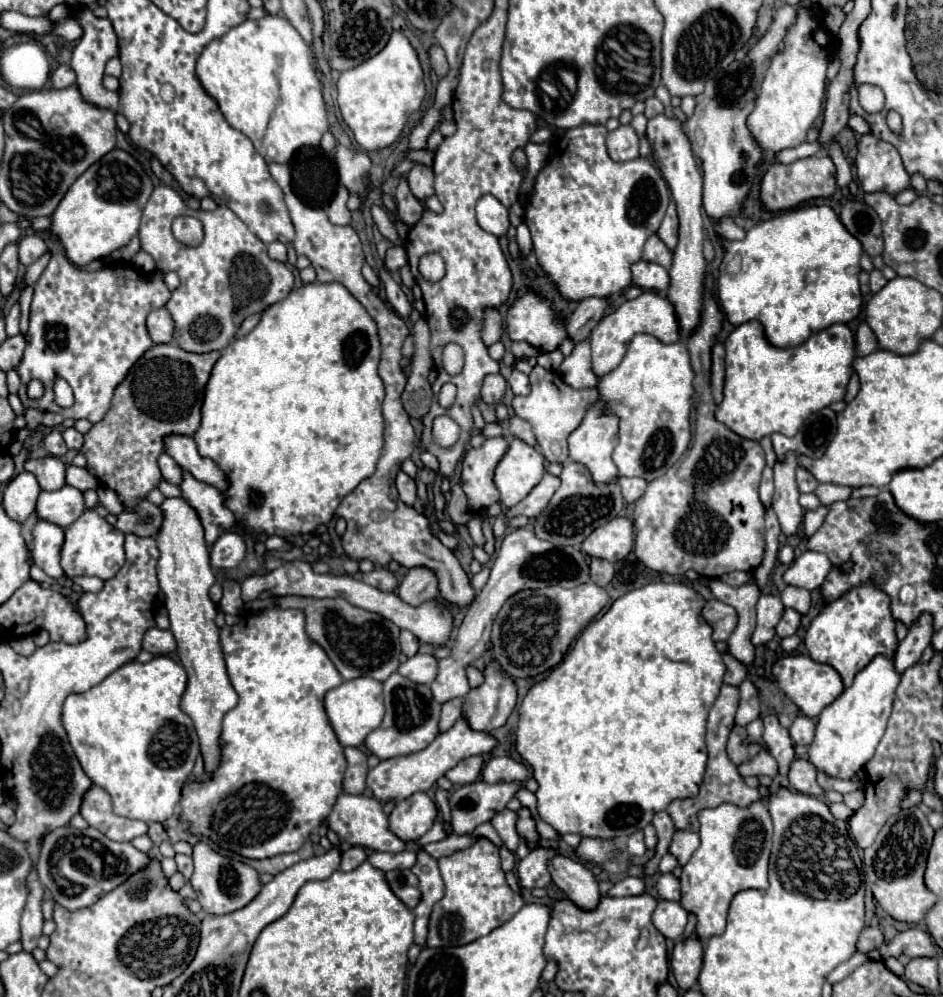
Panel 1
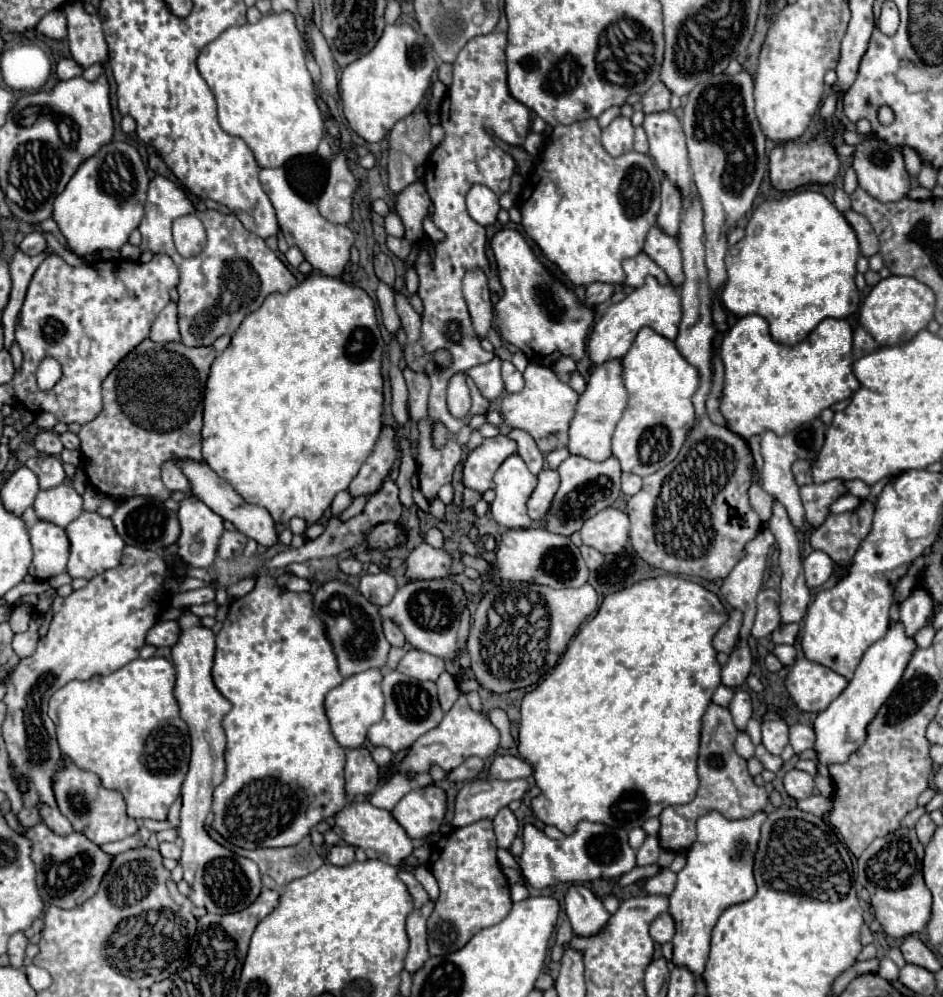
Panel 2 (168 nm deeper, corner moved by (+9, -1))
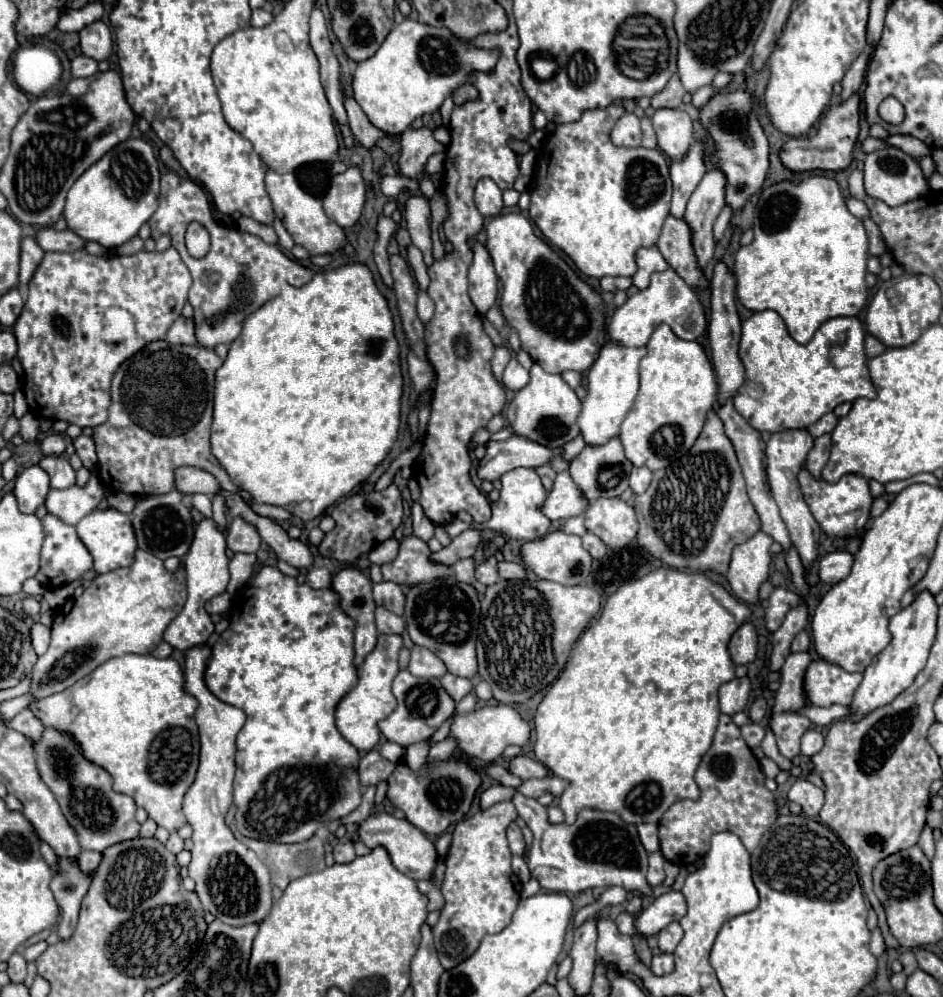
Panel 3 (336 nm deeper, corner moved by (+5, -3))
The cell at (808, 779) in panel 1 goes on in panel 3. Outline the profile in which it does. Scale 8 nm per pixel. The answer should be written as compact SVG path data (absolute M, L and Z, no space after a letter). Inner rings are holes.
M797 779L789 789L789 801L795 801L803 807L803 813L815 817L823 807L823 791L809 783L807 779Z

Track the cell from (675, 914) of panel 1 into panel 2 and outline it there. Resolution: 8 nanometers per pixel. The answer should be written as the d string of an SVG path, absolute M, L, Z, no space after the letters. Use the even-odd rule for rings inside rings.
M669 913L659 915L651 923L651 937L653 937L653 941L657 941L657 943L663 945L663 943L671 941L673 935L675 935L675 921L673 921L673 917Z

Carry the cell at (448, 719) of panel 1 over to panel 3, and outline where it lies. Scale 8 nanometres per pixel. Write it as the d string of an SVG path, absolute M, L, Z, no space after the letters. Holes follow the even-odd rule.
M445 673L445 675L441 677L441 685L443 685L443 689L451 695L451 699L453 699L455 703L459 703L459 701L473 689L473 685L471 685L469 679L457 677L457 675L453 675L453 673Z

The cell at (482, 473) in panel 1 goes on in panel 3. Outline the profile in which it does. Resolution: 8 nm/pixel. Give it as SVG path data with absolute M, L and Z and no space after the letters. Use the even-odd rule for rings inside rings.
M511 435L505 441L489 441L487 453L479 461L477 477L487 481L497 481L503 473L515 469L515 467L535 467L549 463L553 455L559 455L561 449L555 453L549 451L543 445L535 445L535 441L529 441L527 437Z

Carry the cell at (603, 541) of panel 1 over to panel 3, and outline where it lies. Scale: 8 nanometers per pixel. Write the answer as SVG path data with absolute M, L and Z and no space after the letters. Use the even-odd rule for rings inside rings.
M619 497L593 501L585 509L585 529L595 533L609 549L621 549L629 545L639 529L633 507Z

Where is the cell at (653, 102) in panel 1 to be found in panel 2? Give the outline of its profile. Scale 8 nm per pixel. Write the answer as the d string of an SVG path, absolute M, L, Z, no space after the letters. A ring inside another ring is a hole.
M657 81L641 99L643 113L667 111L669 109L669 99L671 99L671 91L667 91L667 87L661 81Z

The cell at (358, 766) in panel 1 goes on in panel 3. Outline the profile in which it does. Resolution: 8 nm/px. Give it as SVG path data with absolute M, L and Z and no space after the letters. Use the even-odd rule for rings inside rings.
M377 749L367 751L359 761L359 781L363 787L377 785L379 781L385 781L395 769L395 763L383 759Z

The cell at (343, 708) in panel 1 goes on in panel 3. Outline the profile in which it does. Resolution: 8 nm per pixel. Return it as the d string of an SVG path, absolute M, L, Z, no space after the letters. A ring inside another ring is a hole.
M379 635L377 647L367 655L365 663L359 667L359 681L357 685L339 701L335 719L337 719L337 729L341 735L359 751L371 751L379 743L379 729L377 723L385 719L397 705L393 693L391 693L391 683L395 675L399 673L397 667L397 655L399 649L403 647L401 637L383 637Z

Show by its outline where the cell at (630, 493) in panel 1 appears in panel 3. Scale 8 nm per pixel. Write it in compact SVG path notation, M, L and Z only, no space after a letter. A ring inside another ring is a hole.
M633 469L631 477L629 477L629 487L633 489L633 493L645 493L649 483L651 483L651 471L649 469Z

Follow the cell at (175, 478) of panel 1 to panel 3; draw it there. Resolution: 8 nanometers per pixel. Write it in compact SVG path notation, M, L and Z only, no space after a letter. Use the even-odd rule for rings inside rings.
M179 467L175 469L175 489L183 495L193 495L193 493L205 493L205 495L215 495L219 491L217 479L197 467Z

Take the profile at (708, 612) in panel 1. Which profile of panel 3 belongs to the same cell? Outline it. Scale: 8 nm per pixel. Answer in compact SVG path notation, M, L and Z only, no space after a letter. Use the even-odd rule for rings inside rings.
M745 621L729 641L729 653L735 665L747 665L755 659L757 653L757 633L755 633L755 649L753 649L753 625Z

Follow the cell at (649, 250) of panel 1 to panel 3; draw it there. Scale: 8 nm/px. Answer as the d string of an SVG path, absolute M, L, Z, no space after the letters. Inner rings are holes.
M671 215L667 217L667 221L661 229L659 241L657 241L657 249L665 257L667 265L687 285L691 285L691 287L707 285L707 281L703 279L703 273L695 265L695 255L693 255L693 247L691 247L691 231L683 219L675 219Z

